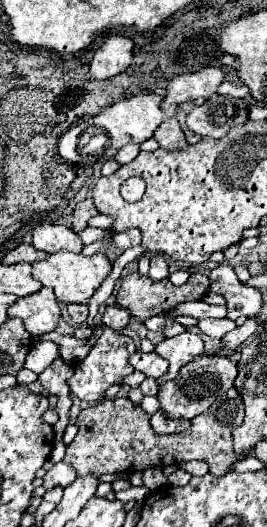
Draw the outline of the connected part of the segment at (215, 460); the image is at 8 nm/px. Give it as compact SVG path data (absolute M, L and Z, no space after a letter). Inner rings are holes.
M228 389L210 409L192 419L192 425L174 435L158 435L152 431L148 415L136 407L130 399L106 399L90 409L84 409L76 421L78 435L66 449L64 461L70 463L78 475L94 473L96 477L104 473L134 473L148 467L166 467L174 463L184 463L192 459L206 461L212 475L226 475L232 465L240 461L232 447L232 429L236 429L244 419L244 403L238 391Z

